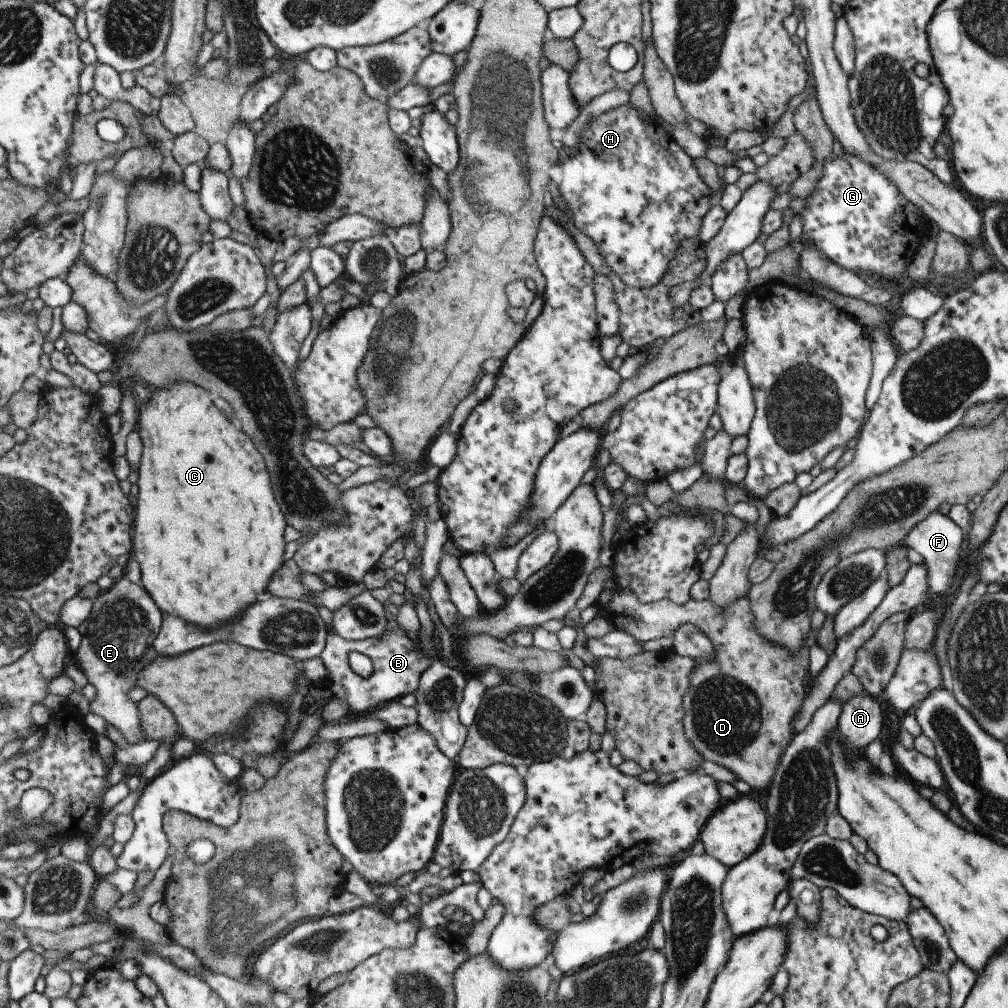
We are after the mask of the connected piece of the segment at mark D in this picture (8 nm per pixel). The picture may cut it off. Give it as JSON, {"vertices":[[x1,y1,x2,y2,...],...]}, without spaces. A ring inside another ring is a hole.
{"vertices":[[612,591,609,602,596,606,597,613,609,622,611,628,624,631,639,642,655,638,671,638,681,624,693,624,713,646,715,656,709,662,693,659,693,670,689,674,689,688,683,694,682,731,689,744,700,756,732,772,739,780,748,784,752,792,765,788,772,779,775,767,783,749,795,734,792,728,794,718,799,714,801,702,805,698,803,678,808,669,809,654,807,648,815,643,817,630,809,629,809,636,801,642,799,650,793,654,787,648,773,644,759,636,753,626,753,616,749,610,747,596,731,602,725,608,713,606,709,599,697,602,689,599,685,604,677,604,669,598,643,603,637,600,633,592]]}

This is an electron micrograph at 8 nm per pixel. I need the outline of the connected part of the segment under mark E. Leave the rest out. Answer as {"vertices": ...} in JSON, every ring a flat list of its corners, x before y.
{"vertices":[[122,576,93,601,91,614,78,627,82,643,75,654,88,682,96,689,91,713,115,726,129,745,147,740,139,703,129,700,127,692,138,686,139,674,157,660,154,643,161,632,161,622,163,614,144,586]]}

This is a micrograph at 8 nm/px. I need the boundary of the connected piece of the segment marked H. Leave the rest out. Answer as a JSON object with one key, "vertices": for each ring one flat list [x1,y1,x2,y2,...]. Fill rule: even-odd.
{"vertices":[[629,102,624,105,612,108,601,113,596,118,591,118,591,121,584,125,583,130,579,133,579,143,571,148,572,154,561,166,561,182,557,184,558,192,567,207,567,214,571,216,570,223,577,229,585,238,589,238,597,252,603,256,603,264,609,266,609,270,619,278,620,284,625,284,629,288,647,288,657,284,661,280,661,275,667,270,667,264,675,258,675,250,679,248,681,240,685,238,699,238,699,230,701,230,701,221,703,216,707,214,709,208,709,198,711,190,704,184,695,166,693,159,687,156,683,149,673,140,673,137,663,130,658,119,644,118,636,109,632,108]]}

